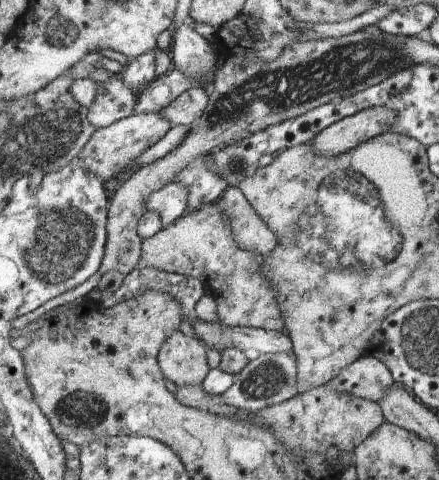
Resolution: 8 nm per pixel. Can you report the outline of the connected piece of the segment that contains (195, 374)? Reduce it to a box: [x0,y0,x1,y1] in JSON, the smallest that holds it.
[159,329,210,385]

